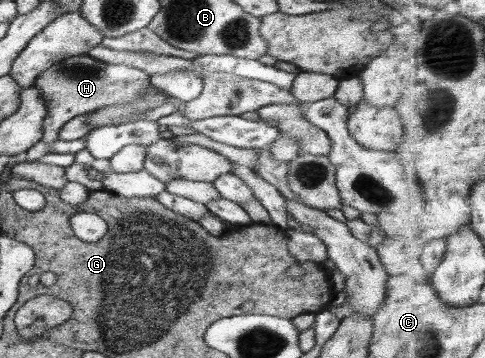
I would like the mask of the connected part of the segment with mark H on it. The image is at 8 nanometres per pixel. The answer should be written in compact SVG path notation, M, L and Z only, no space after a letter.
M86 55L72 56L64 61L52 65L50 69L38 77L34 88L40 90L45 98L46 117L43 121L44 142L56 142L64 124L72 118L94 113L94 111L112 107L114 105L132 105L144 89L148 89L149 76L142 70L124 66L110 65L100 62Z

